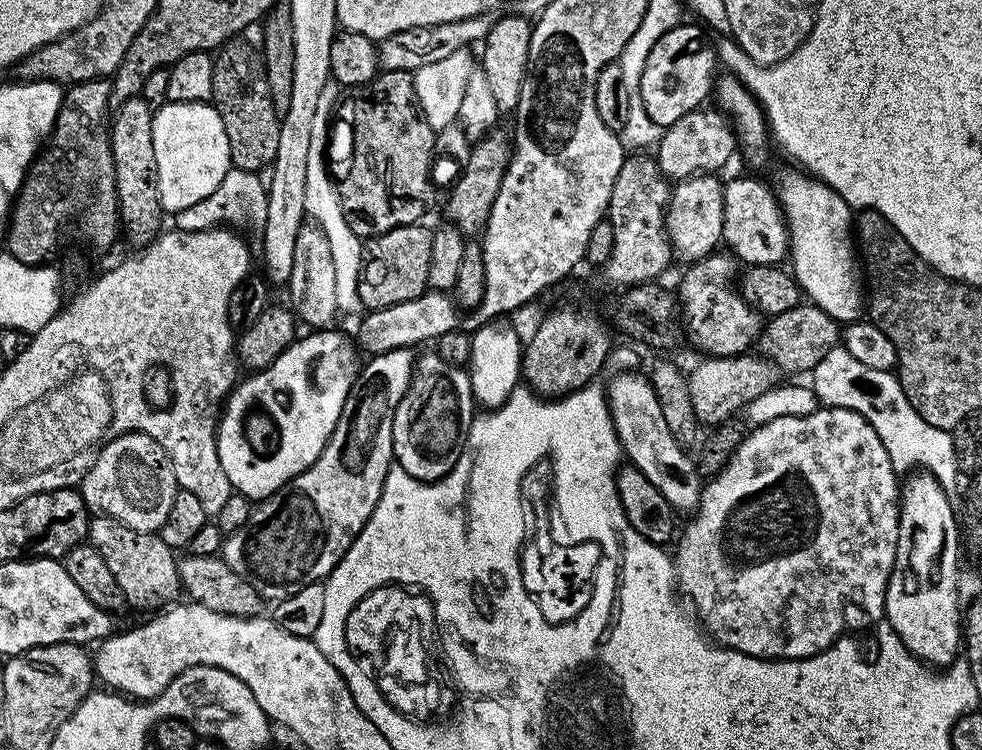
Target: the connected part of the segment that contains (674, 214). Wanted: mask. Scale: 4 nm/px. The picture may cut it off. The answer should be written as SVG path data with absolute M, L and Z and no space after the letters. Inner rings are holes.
M716 174L689 176L671 189L664 226L672 244L673 257L682 264L700 261L721 245L724 235L724 184Z

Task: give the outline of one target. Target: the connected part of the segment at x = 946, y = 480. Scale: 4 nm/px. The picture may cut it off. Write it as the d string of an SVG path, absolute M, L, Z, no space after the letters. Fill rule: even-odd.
M838 346L812 369L810 379L810 387L821 405L857 412L866 418L866 422L870 422L870 426L874 426L878 438L882 438L882 446L886 446L890 454L890 462L896 473L923 470L933 476L945 492L955 493L958 469L952 433L930 426L930 422L926 422L922 414L910 406L899 379L892 372L874 370L858 362L858 358L854 358L854 354L847 352L843 346Z

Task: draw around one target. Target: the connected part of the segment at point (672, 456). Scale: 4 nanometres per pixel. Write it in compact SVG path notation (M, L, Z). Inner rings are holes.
M628 370L616 374L612 385L607 385L606 395L608 408L612 411L612 424L620 439L623 455L630 459L631 467L642 470L650 483L662 493L662 498L670 502L677 513L695 513L700 506L702 479L695 459L687 456L685 449L670 434L670 426L666 426L666 418L662 414L662 406L652 389L652 381L647 375L635 376L635 371Z

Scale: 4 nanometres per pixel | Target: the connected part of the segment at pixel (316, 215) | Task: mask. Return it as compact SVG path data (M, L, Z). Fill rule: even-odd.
M335 87L322 90L322 98L318 98L318 114L314 114L314 126L310 129L310 155L306 162L306 206L305 213L321 228L330 242L330 255L334 257L334 298L336 307L341 313L361 311L358 298L358 282L360 269L366 255L362 247L361 237L350 230L344 217L344 207L340 201L337 185L328 177L328 168L324 165L324 147L328 144L328 115L332 112L332 103L336 100Z

